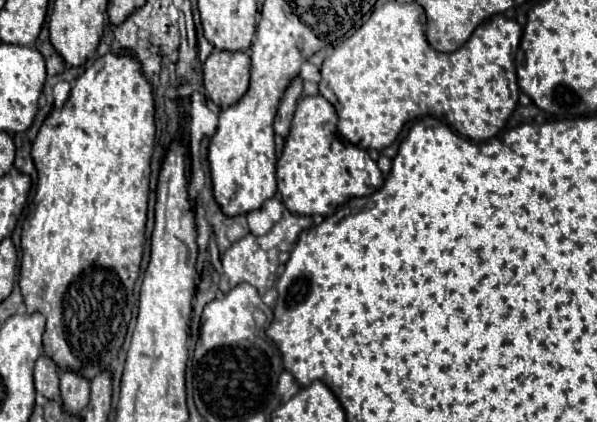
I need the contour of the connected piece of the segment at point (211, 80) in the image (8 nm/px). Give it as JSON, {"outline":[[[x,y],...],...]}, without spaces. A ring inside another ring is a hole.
{"outline":[[[214,51],[204,67],[204,87],[208,97],[220,107],[236,105],[250,85],[250,57],[240,51]]]}

